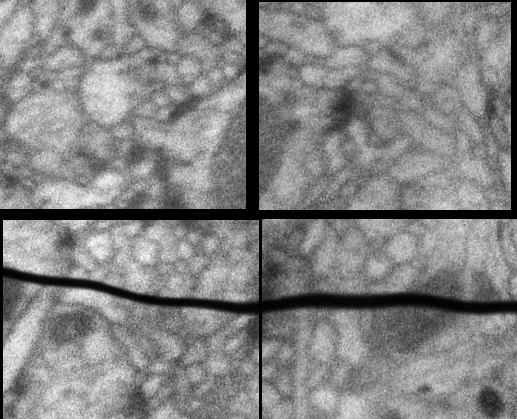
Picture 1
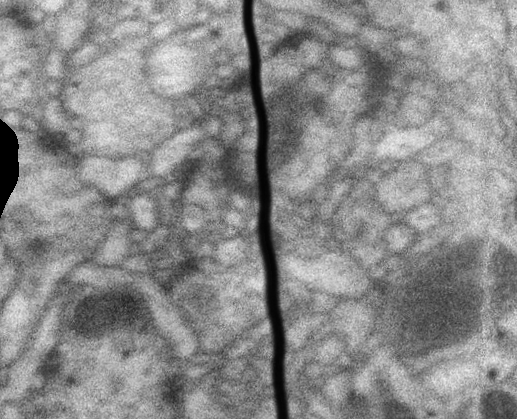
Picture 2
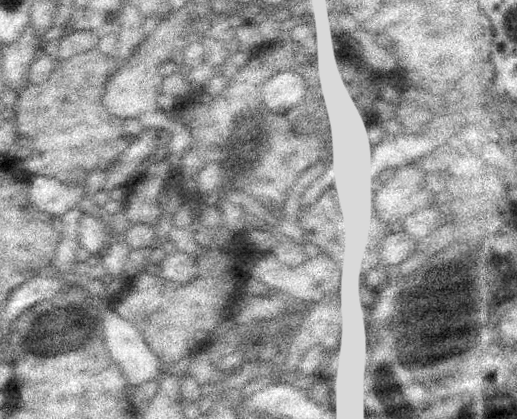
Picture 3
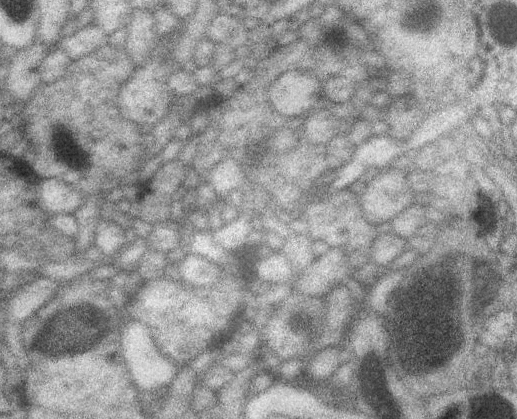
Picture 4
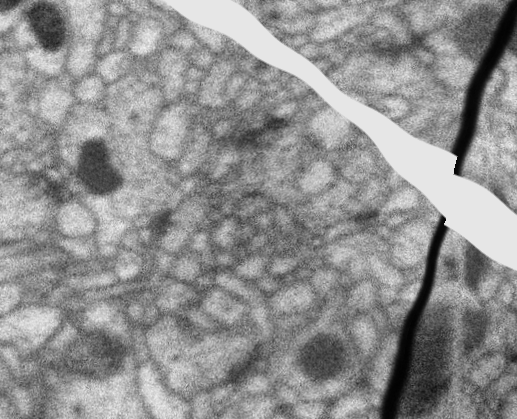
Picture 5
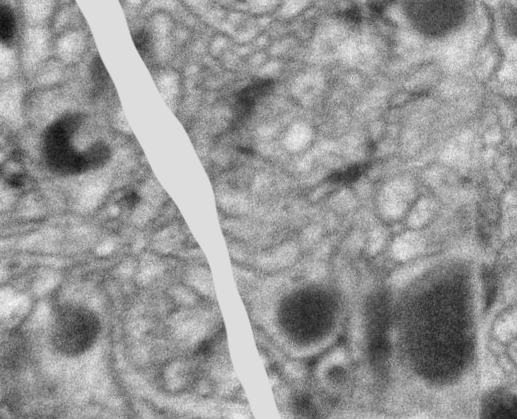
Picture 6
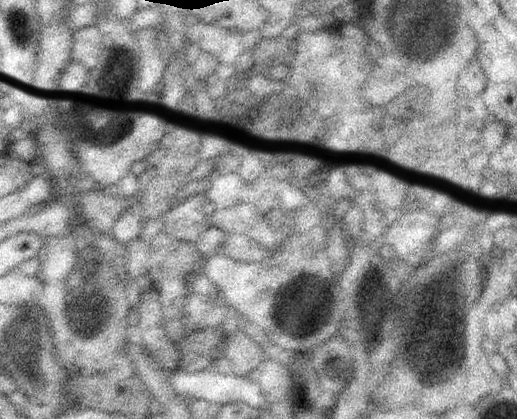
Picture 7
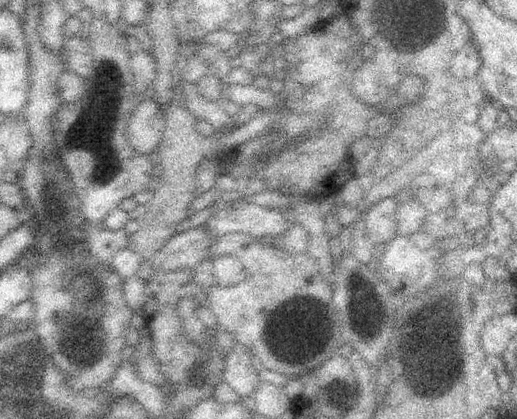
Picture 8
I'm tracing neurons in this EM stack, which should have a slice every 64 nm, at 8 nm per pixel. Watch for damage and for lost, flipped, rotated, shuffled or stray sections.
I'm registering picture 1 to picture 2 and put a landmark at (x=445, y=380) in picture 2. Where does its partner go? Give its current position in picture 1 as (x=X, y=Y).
(x=437, y=378)

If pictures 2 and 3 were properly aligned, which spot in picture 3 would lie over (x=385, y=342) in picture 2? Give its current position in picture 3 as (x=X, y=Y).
(x=385, y=348)

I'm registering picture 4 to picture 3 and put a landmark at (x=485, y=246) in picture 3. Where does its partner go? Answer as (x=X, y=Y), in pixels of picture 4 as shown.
(x=466, y=246)

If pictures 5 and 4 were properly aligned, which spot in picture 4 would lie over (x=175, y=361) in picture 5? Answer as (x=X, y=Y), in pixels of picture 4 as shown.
(x=162, y=327)

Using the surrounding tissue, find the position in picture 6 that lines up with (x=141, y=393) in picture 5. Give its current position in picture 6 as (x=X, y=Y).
(x=114, y=369)

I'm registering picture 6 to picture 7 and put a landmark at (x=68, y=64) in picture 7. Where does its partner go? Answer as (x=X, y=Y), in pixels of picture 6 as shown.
(x=54, y=61)

